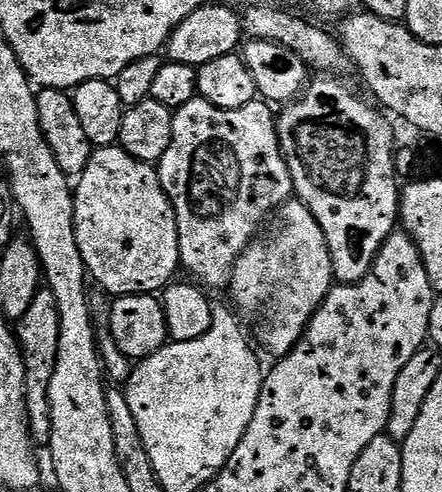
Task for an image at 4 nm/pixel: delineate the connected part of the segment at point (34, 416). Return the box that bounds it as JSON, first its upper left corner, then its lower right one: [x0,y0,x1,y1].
[18,287,58,446]

